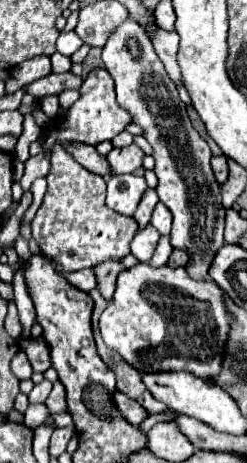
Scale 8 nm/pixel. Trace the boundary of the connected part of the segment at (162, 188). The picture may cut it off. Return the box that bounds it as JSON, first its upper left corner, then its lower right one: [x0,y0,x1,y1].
[103,18,227,280]

